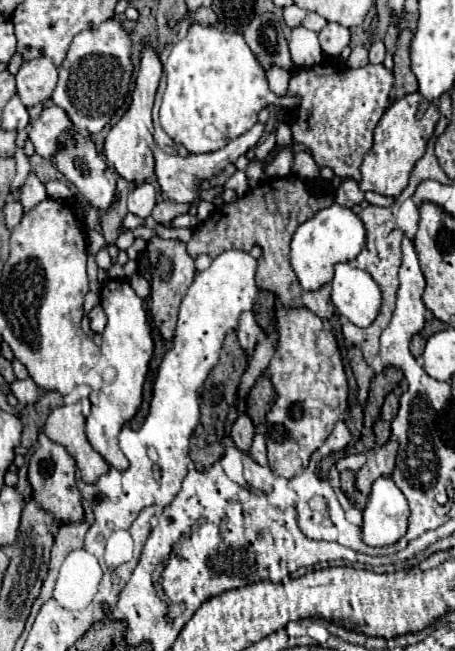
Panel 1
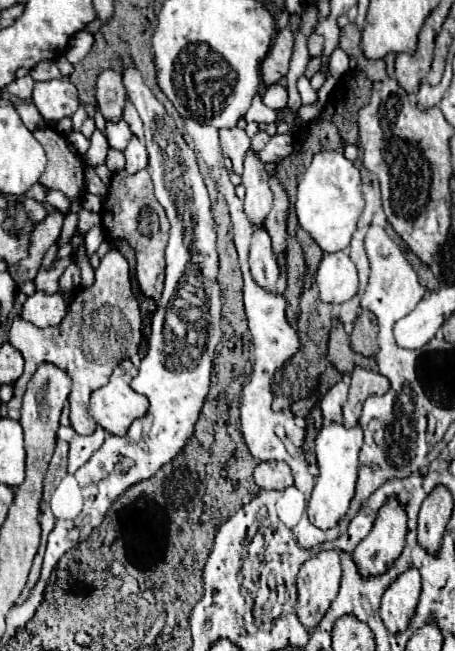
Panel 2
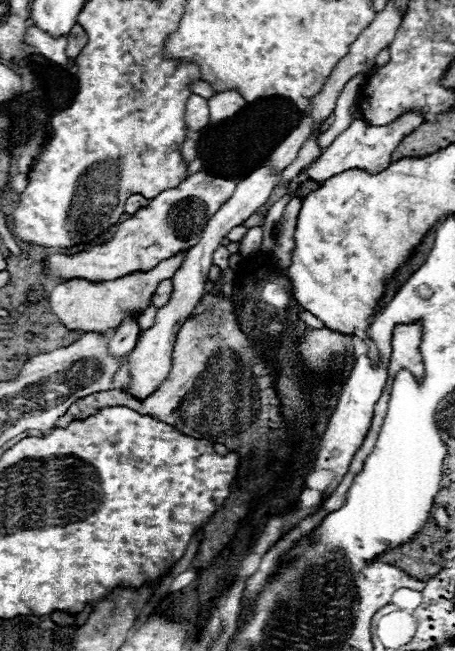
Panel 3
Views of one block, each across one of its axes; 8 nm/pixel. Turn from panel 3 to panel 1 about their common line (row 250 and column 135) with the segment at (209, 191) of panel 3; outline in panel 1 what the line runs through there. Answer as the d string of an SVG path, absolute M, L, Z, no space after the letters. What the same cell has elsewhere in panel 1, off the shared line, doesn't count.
M146 42L144 50L140 50L140 68L138 68L136 90L132 92L130 108L112 126L112 130L106 136L106 144L104 144L104 156L106 156L108 166L114 168L116 174L120 174L122 178L132 180L134 184L150 182L150 178L154 176L154 156L152 156L154 138L152 138L152 116L150 116L150 112L152 112L154 94L156 94L160 78L162 78L162 60L160 60L158 52Z

